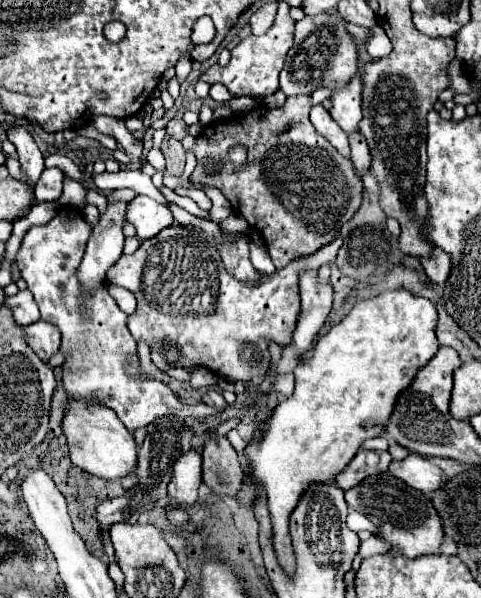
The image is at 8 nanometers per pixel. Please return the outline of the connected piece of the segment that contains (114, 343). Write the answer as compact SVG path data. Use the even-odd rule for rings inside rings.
M66 207L48 225L32 227L16 253L22 279L28 283L28 289L40 307L42 319L62 331L60 351L66 355L62 365L62 385L66 393L70 397L98 401L110 407L128 431L146 427L160 417L196 417L196 409L180 403L162 381L142 381L126 375L124 361L128 355L136 353L136 341L126 327L128 315L122 313L116 301L108 295L107 285L101 285L92 291L90 298L80 301L82 287L76 271L82 263L90 231L92 227L84 219L82 211Z

